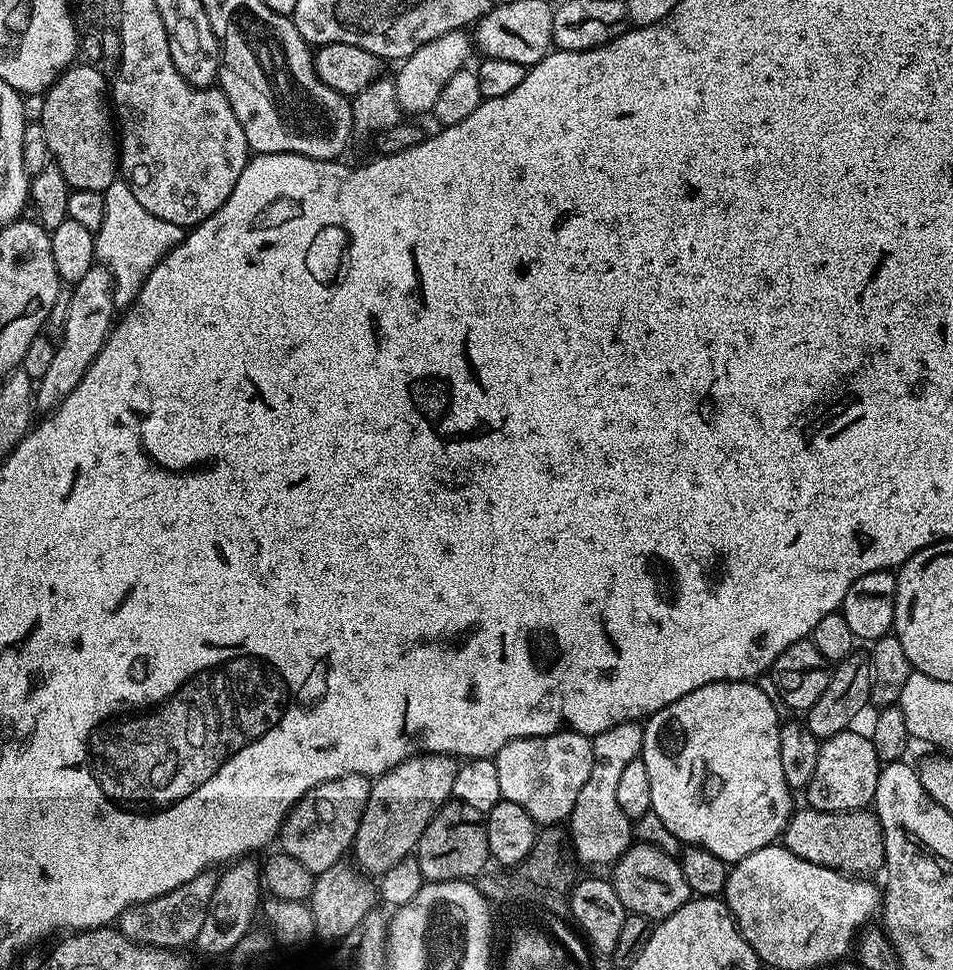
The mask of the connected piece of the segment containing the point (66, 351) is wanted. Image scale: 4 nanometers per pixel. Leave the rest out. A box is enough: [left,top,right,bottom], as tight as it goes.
[34,266,117,414]

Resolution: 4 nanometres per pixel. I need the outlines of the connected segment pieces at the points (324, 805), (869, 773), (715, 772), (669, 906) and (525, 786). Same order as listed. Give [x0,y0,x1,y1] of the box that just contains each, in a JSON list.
[[278,772,372,874],[806,730,882,812],[642,680,794,862],[610,842,690,922],[494,730,594,826]]

